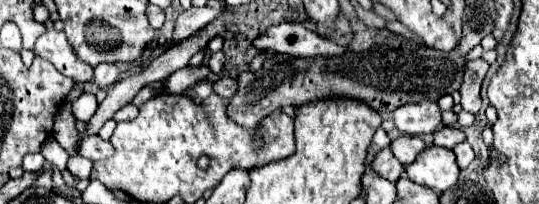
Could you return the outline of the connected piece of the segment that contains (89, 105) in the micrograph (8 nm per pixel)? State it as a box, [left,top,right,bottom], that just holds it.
[73,93,97,121]

